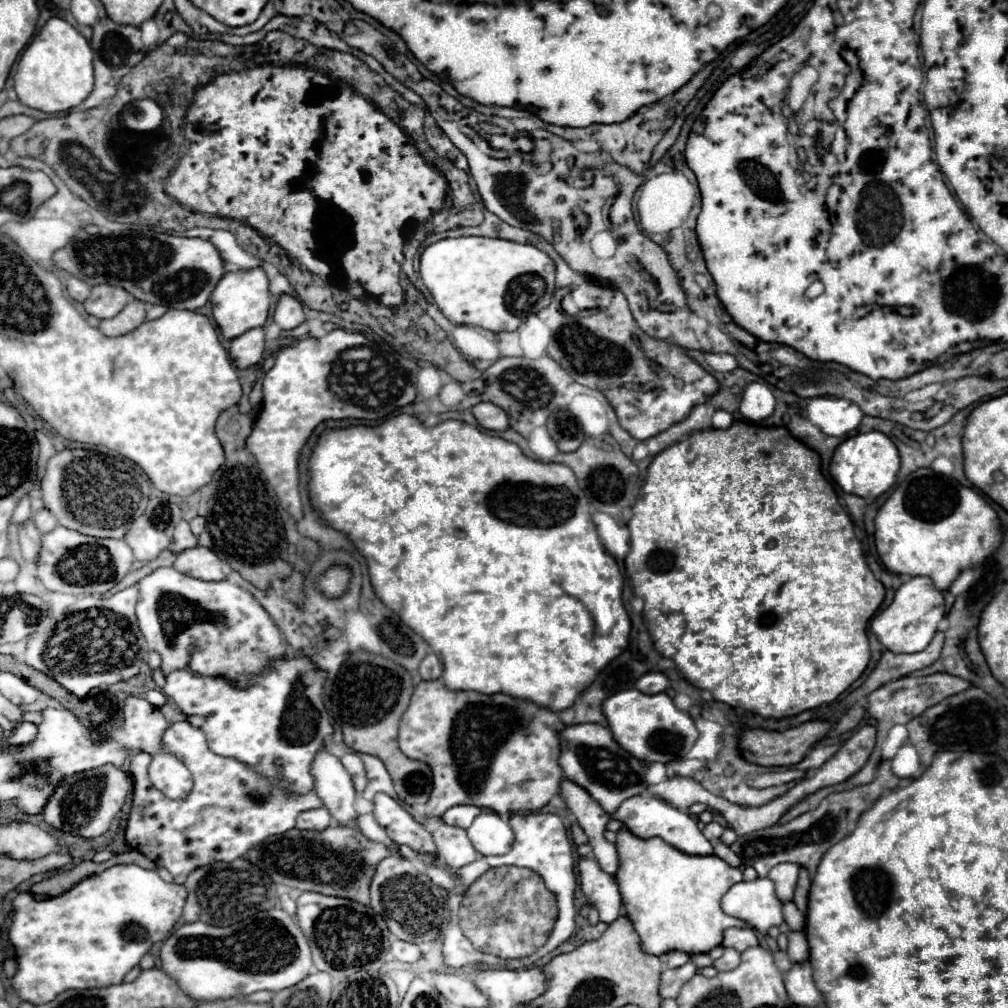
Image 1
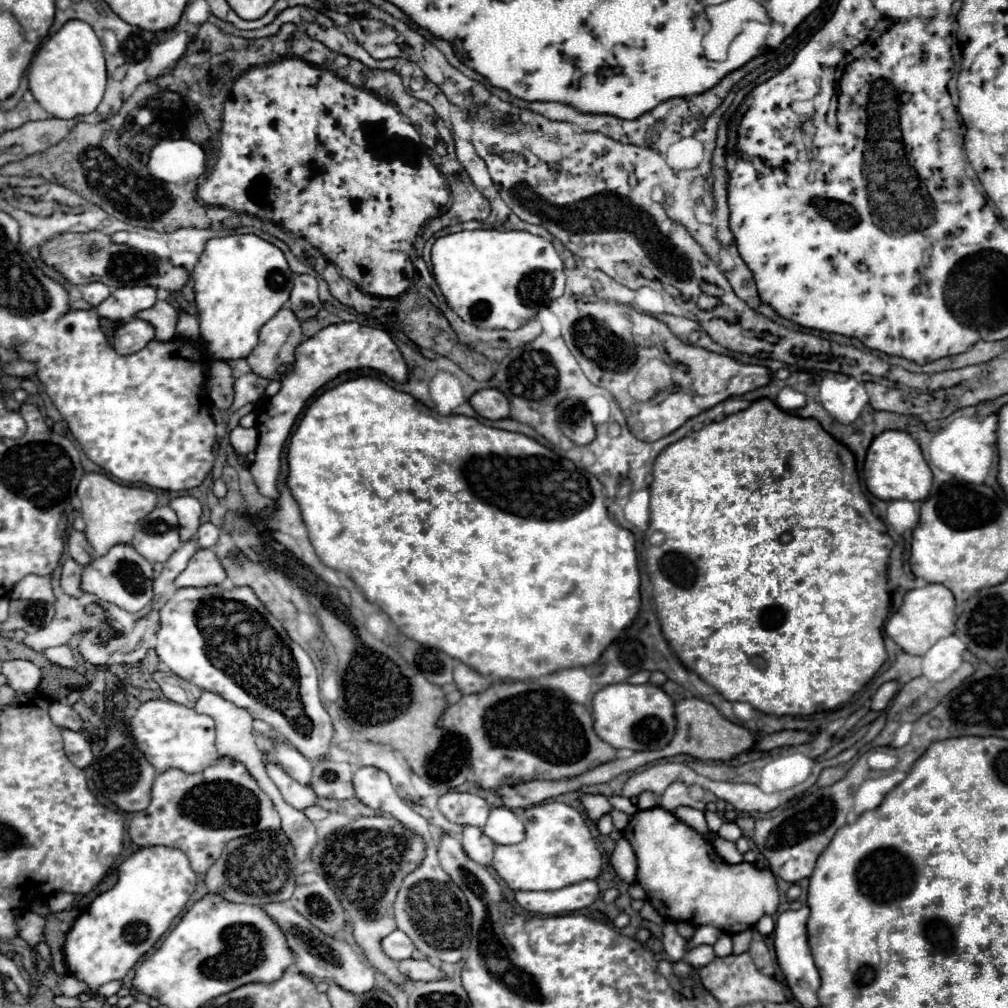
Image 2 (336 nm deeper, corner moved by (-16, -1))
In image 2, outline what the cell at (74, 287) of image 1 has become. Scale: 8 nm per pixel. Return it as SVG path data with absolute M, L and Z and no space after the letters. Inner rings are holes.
M88 283L88 285L84 285L84 289L82 289L82 297L84 297L92 307L98 307L108 295L110 295L110 289L108 289L104 283Z

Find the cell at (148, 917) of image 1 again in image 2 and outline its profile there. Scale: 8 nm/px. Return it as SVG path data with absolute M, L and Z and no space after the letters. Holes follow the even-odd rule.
M144 847L132 853L118 867L118 881L112 889L98 895L90 907L74 921L64 941L64 961L68 973L82 983L88 985L92 995L98 995L98 989L114 979L122 979L154 945L156 941L170 929L172 921L186 907L190 895L196 889L196 873L192 871L188 857L182 851L172 847Z

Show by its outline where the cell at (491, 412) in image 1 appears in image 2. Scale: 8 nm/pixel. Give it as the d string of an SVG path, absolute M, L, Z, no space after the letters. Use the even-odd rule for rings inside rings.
M482 389L470 397L470 405L474 411L490 421L506 419L510 417L510 405L508 399L498 389Z

